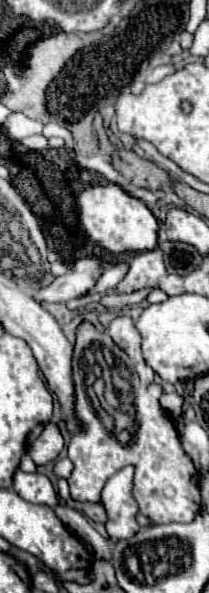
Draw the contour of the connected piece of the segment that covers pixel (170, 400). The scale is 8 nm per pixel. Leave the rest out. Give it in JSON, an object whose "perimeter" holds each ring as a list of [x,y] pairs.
{"perimeter":[[[168,393],[168,395],[160,397],[160,405],[174,419],[180,419],[180,415],[182,415],[182,403],[184,403],[184,397],[180,393]]]}

